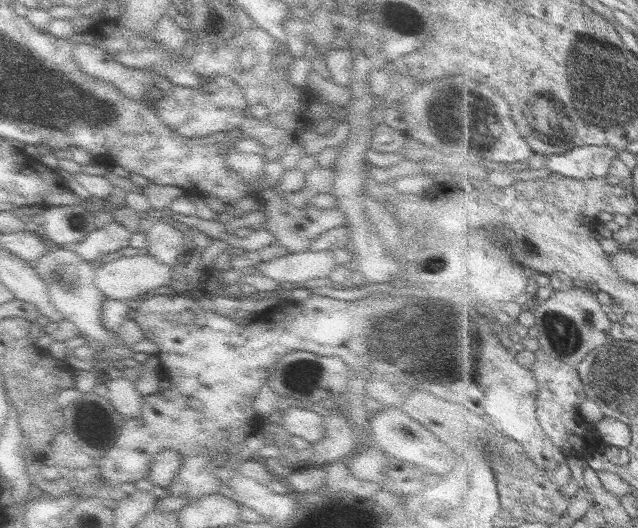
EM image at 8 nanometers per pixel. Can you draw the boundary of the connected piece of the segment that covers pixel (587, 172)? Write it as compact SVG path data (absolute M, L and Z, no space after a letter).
M591 145L545 158L544 167L551 169L553 174L589 180L611 175L613 161L619 158L619 152L615 152L611 147Z

